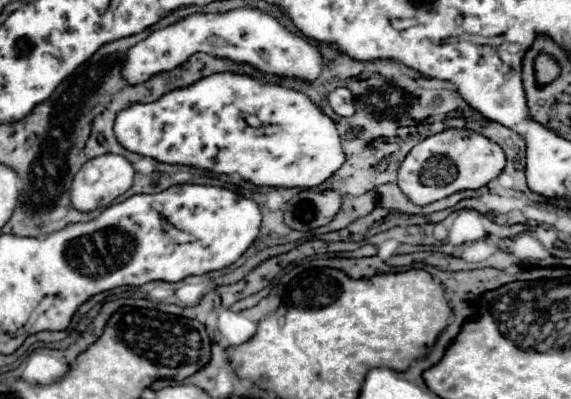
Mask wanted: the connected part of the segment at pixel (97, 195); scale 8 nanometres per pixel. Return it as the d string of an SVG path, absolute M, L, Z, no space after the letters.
M106 154L106 156L94 158L94 160L88 160L80 168L80 172L74 176L74 182L72 182L72 188L70 188L72 206L80 212L92 212L92 210L98 210L98 208L106 208L132 186L132 180L134 180L134 168L122 156Z

